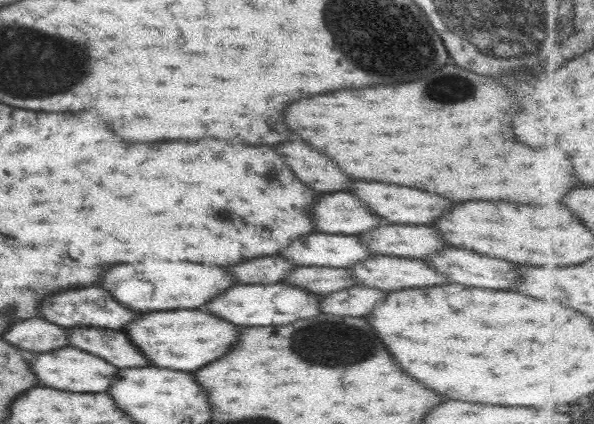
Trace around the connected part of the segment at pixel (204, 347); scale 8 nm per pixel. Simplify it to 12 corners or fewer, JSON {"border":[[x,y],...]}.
{"border":[[198,310],[146,312],[126,332],[148,364],[178,372],[238,336]]}

